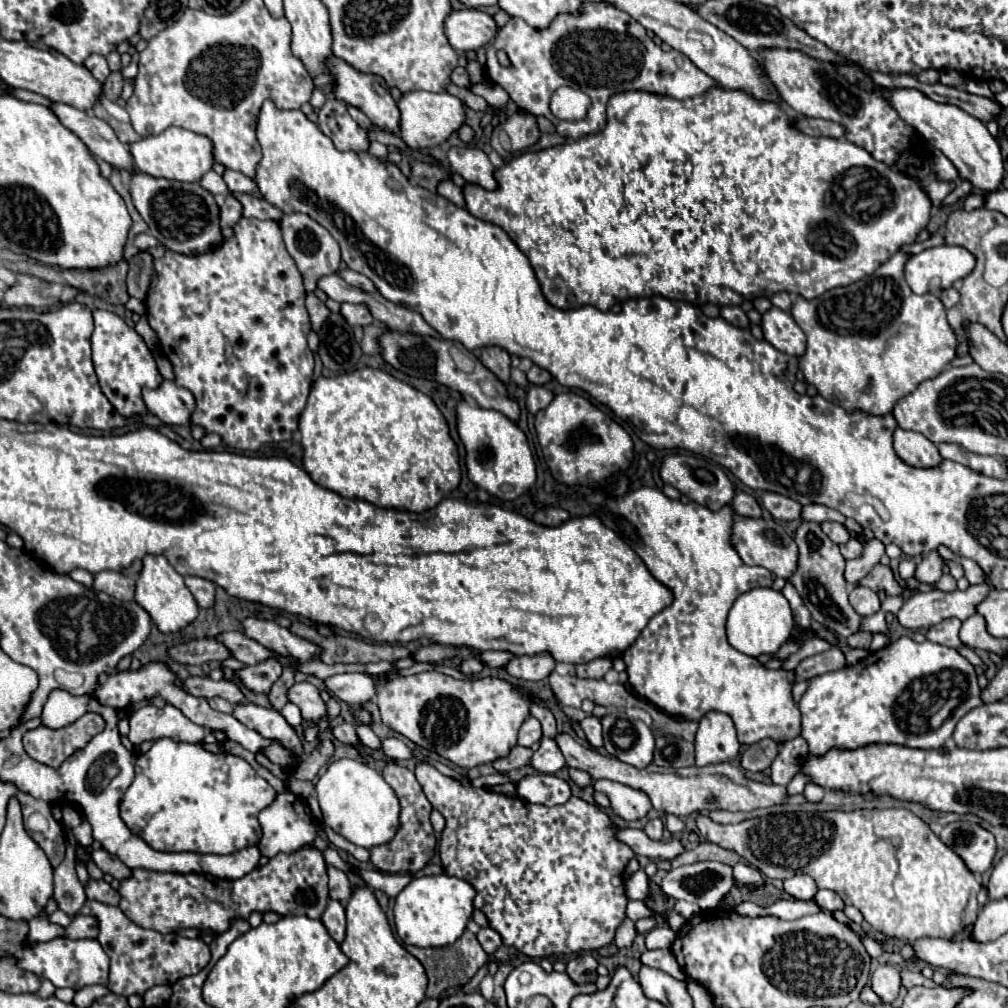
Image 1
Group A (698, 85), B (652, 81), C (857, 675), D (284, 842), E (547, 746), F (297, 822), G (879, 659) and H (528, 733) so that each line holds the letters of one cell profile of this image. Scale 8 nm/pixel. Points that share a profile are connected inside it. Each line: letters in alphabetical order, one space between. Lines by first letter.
A B
C G
D F
E
H

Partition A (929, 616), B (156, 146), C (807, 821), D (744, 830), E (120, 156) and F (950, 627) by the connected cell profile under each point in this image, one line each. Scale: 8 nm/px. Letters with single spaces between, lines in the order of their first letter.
A
B
C D
E
F

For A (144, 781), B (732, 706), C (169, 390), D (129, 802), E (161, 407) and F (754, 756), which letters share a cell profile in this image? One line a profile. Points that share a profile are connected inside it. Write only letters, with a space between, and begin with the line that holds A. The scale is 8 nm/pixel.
A D
B
C E
F

